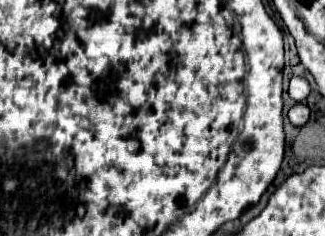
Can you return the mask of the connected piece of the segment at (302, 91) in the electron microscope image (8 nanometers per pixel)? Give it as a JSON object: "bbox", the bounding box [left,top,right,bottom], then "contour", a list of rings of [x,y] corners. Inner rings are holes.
{"bbox":[289,76,309,102],"contour":[[[293,76],[291,82],[289,82],[289,96],[295,100],[295,102],[303,102],[307,96],[309,96],[309,82],[305,78],[297,78]]]}

